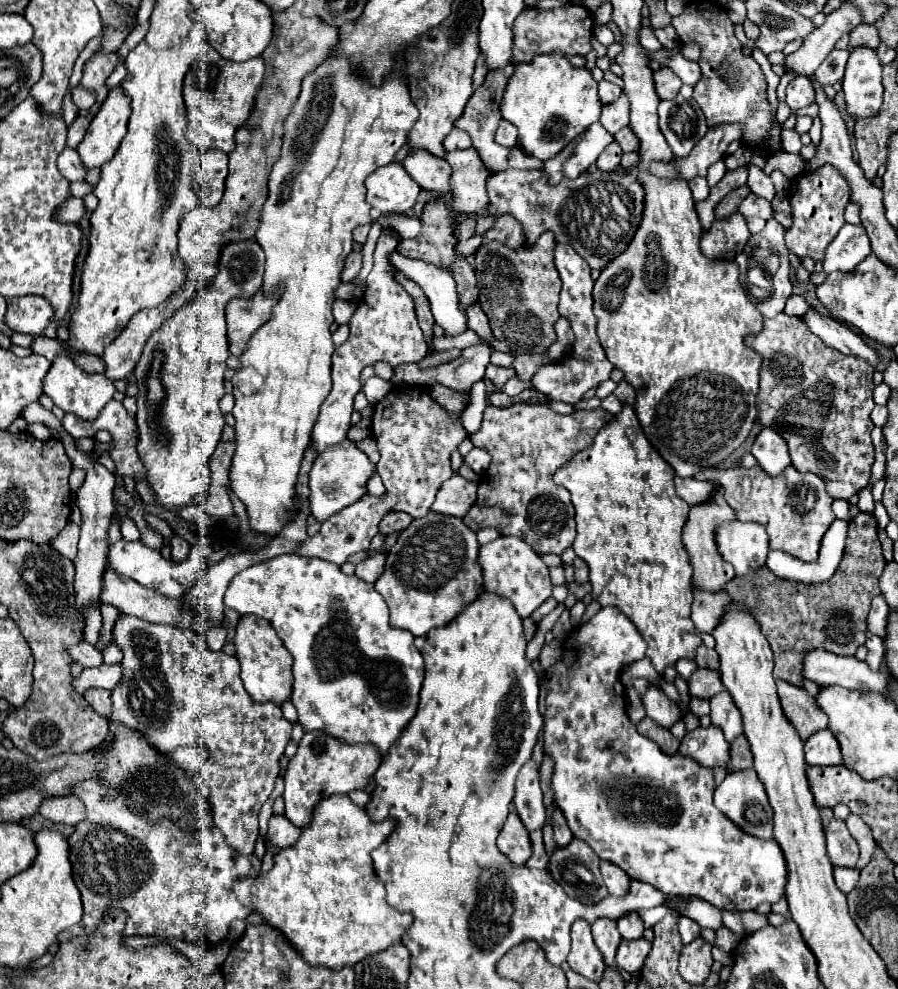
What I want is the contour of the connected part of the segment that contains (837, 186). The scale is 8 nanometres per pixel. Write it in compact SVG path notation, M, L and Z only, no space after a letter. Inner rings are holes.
M823 165L815 171L809 171L797 177L797 185L799 185L799 191L789 195L789 201L793 207L793 227L785 233L787 247L799 259L809 257L813 261L823 261L825 247L839 233L841 225L845 225L843 209L849 203L851 189L845 183L845 177L841 175L841 171L833 169L833 165Z

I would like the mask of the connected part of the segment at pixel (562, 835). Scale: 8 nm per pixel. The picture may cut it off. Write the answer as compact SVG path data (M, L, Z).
M555 807L555 811L553 811L553 829L555 829L557 847L569 845L569 841L573 839L573 835L571 835L571 831L567 827L567 821L565 821L565 817L563 817L563 813L561 813L559 807Z

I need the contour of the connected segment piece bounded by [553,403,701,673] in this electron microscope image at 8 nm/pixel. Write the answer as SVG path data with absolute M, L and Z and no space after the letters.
M623 403L621 413L617 413L609 425L597 433L589 449L577 453L553 475L553 481L571 493L577 523L573 549L589 565L589 581L593 587L591 597L603 607L613 605L621 609L633 621L649 645L647 657L653 661L657 673L665 667L673 667L677 659L695 659L695 649L701 645L691 621L693 567L685 547L681 545L681 529L687 521L689 505L677 497L673 477L675 473L671 465L651 447L633 407L627 403Z

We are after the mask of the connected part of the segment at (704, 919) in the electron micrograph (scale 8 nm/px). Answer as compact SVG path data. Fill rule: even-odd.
M679 897L679 901L675 903L675 909L679 915L683 917L689 917L693 919L695 923L699 923L703 929L721 929L723 927L723 919L721 919L721 911L715 909L713 905L709 905L707 901L701 901L701 899L683 899Z

